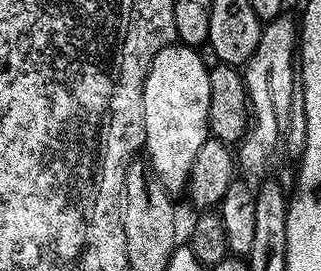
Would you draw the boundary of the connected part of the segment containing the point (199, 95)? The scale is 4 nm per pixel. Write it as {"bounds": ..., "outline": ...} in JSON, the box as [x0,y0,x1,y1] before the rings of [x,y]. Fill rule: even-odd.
{"bounds":[143,44,211,195],"outline":[[[174,44],[164,46],[154,58],[143,88],[143,116],[145,117],[144,153],[170,195],[184,191],[189,185],[191,164],[199,148],[210,138],[209,105],[211,84],[209,71],[203,68],[196,49]]]}

